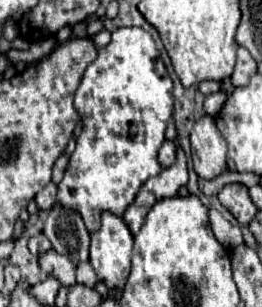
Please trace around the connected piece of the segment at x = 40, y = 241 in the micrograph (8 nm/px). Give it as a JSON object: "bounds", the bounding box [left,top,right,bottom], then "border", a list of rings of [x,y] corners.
{"bounds":[28,235,52,255],"border":[[[34,235],[34,237],[30,237],[30,241],[28,241],[28,249],[30,249],[32,255],[40,255],[40,253],[52,249],[52,245],[48,243],[48,239],[46,239],[44,235]]]}

